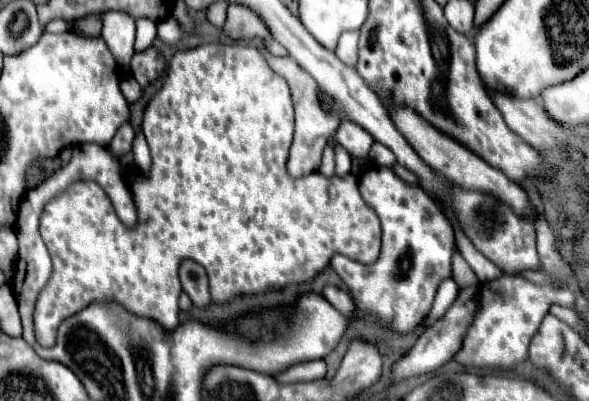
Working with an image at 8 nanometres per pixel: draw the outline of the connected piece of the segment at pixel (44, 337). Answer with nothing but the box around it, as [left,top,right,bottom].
[35,43,381,347]

